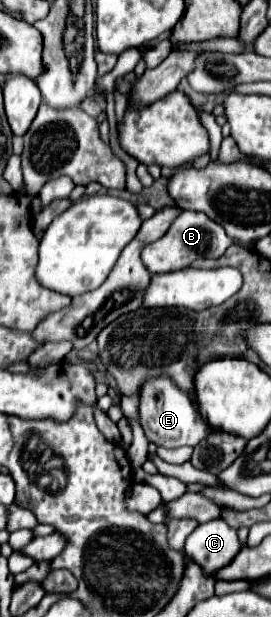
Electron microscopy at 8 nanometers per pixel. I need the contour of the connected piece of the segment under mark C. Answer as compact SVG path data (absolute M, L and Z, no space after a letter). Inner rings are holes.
M211 519L199 525L185 543L185 555L203 563L207 573L215 573L219 567L225 567L235 553L239 553L241 541L237 531L231 529L223 519Z

